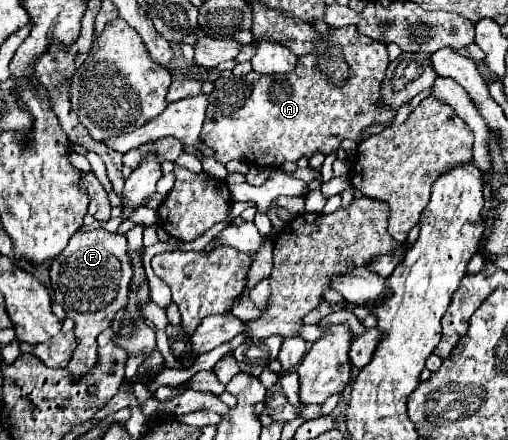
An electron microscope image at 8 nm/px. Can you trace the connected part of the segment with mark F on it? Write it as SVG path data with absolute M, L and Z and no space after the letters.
M78 229L68 247L52 261L50 281L54 287L54 299L66 309L66 315L74 321L74 335L78 347L66 365L74 377L88 373L96 363L96 335L108 329L114 313L126 307L128 285L132 279L132 265L128 259L126 237L106 229L84 231Z

